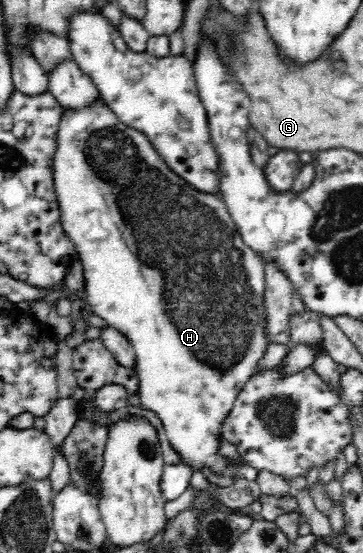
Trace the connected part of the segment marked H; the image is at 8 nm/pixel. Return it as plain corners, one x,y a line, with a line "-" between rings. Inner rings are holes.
104,101
92,102
82,109
63,111
62,123
58,125
58,149
55,150
52,169
58,207
62,212
62,225
66,235
74,242
78,259
82,262
84,278
86,278
84,289
91,309
95,315
106,320
110,328
117,329
127,340
130,340
131,347
135,351
134,370
139,379
138,396
142,408
153,411
160,417
168,441
172,443
174,449
180,451
180,455
186,457
186,461
190,461
190,465
204,465
208,455
216,453
216,439
218,433
222,433
222,421
232,411
234,401
237,401
240,390
250,379
254,366
264,355
269,342
265,337
265,305
263,304
265,262
262,261
260,254
254,253
254,250
242,241
237,225
220,196
199,192
198,189
190,186
186,180
170,169
145,133
124,125
-
94,215
118,217
118,219
94,219

